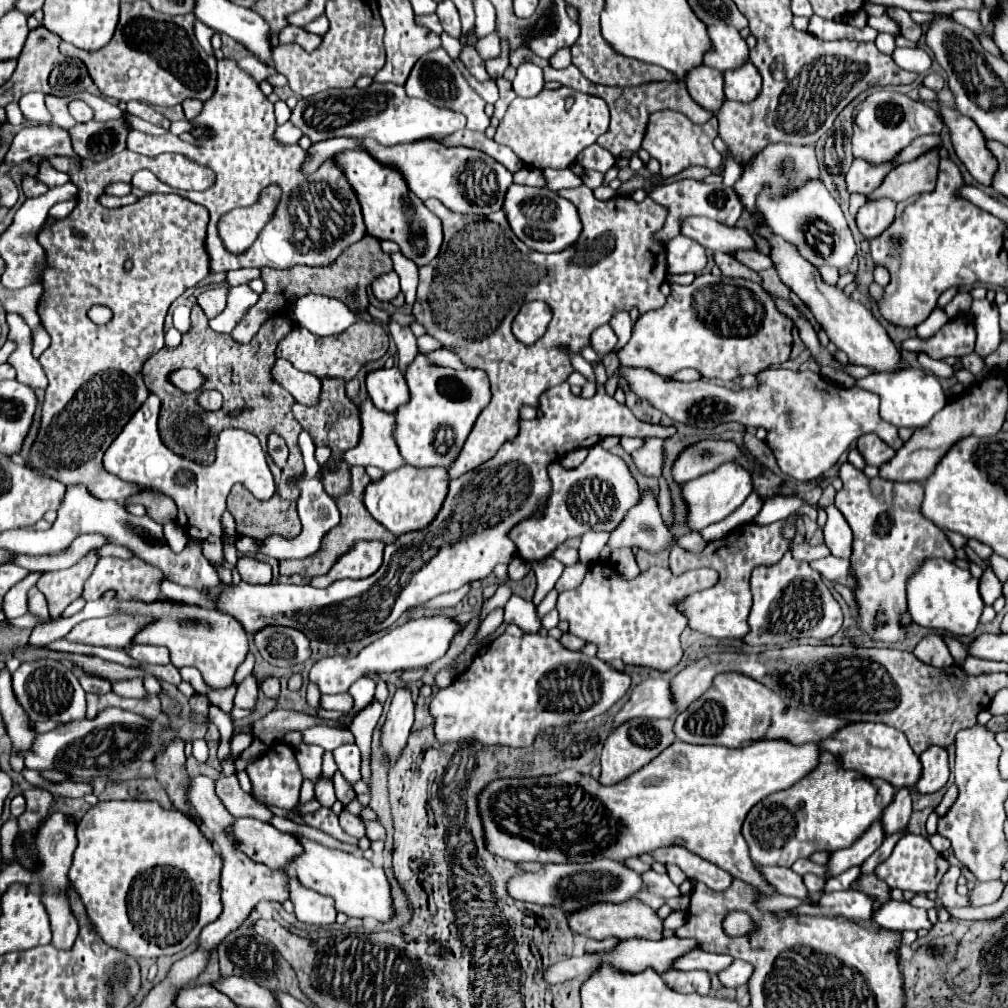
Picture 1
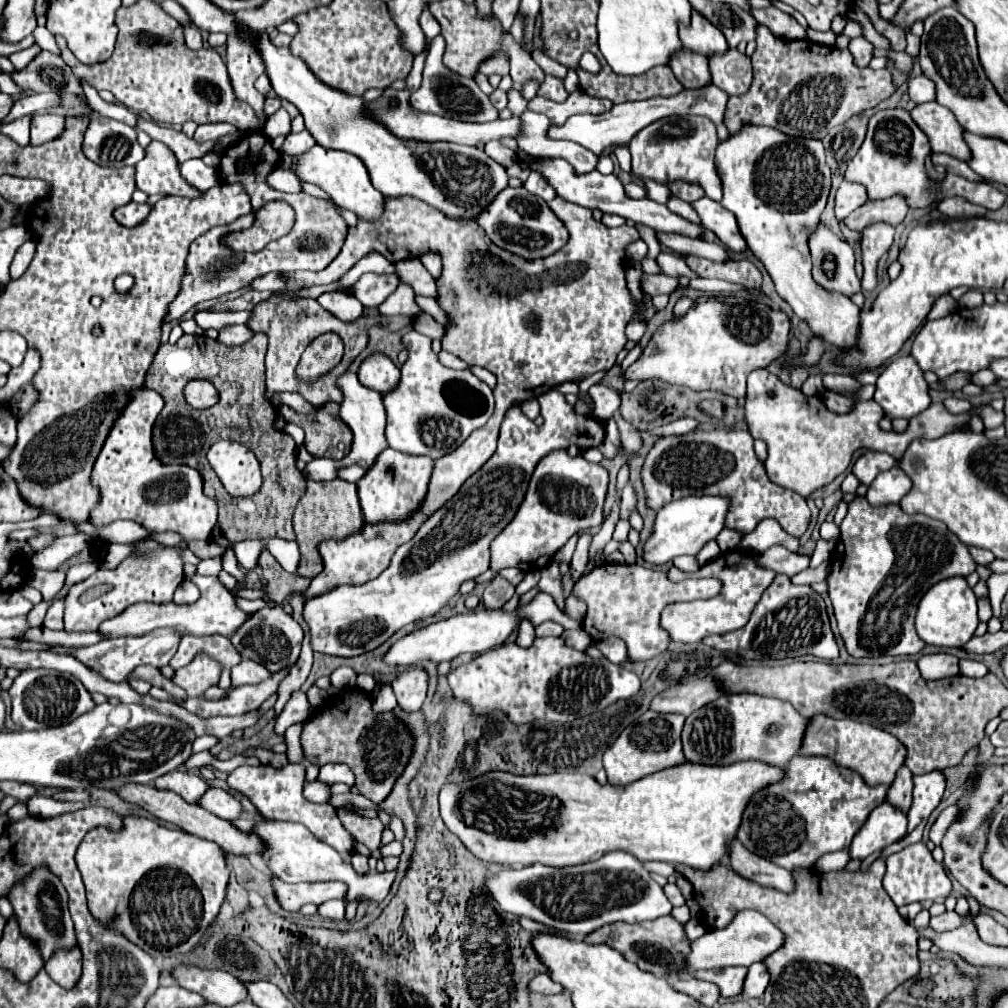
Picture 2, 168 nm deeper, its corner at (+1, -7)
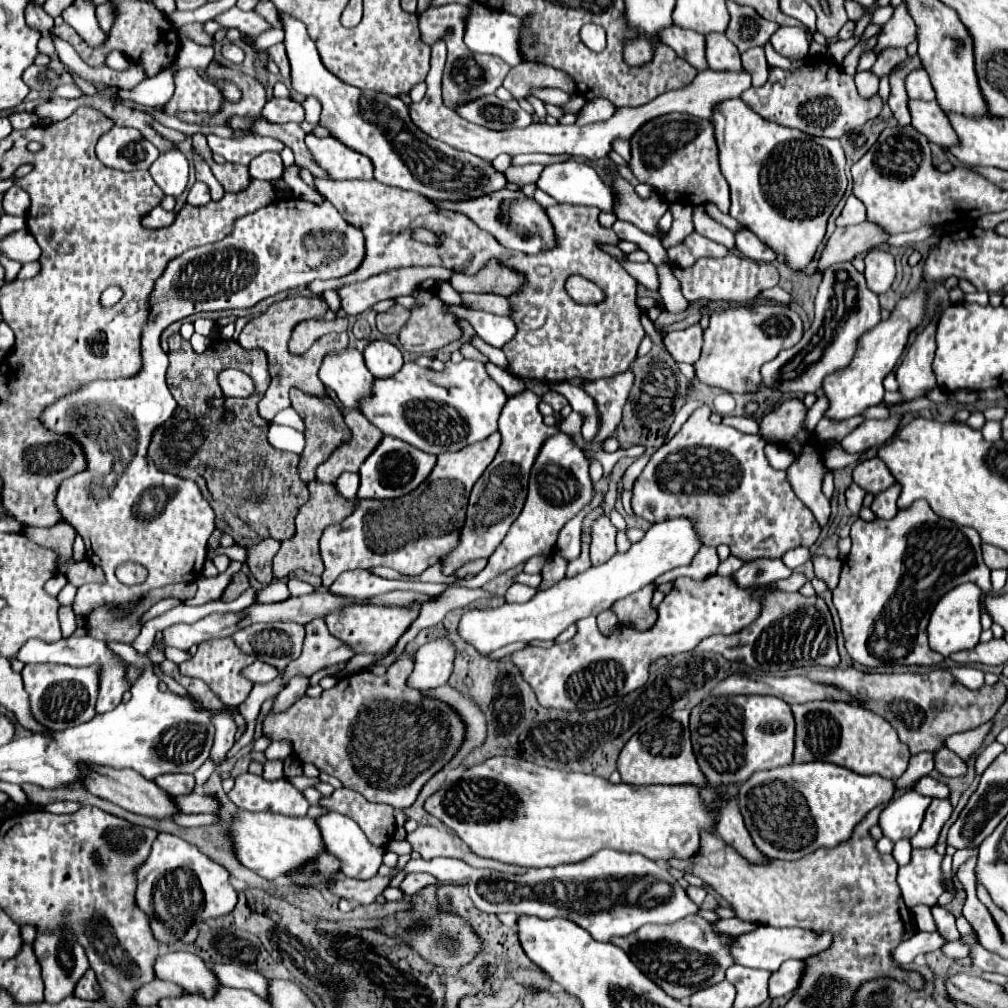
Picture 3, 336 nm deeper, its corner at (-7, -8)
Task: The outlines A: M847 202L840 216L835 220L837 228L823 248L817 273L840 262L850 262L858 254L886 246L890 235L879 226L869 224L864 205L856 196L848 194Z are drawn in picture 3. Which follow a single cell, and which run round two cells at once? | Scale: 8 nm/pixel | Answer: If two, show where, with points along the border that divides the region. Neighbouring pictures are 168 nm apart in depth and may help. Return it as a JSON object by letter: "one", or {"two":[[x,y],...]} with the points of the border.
{"A":{"two":[[866,219],[857,224],[837,227]]}}

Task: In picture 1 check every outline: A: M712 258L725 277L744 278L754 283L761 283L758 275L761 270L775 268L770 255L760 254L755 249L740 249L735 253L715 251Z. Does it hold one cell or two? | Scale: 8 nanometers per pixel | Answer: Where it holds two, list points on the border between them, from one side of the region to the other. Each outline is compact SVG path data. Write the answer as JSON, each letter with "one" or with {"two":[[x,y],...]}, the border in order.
{"A":{"two":[[728,254],[743,263],[757,273]]}}

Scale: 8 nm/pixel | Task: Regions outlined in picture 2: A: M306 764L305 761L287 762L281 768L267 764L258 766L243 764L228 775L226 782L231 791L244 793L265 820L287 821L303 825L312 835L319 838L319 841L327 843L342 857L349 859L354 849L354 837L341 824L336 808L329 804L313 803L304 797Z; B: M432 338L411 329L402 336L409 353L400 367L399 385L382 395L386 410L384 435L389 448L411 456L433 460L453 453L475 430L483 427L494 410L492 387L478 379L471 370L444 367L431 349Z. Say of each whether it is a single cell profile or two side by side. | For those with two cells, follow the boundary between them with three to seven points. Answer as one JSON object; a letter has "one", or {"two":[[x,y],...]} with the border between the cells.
{"A":"one","B":"one"}

